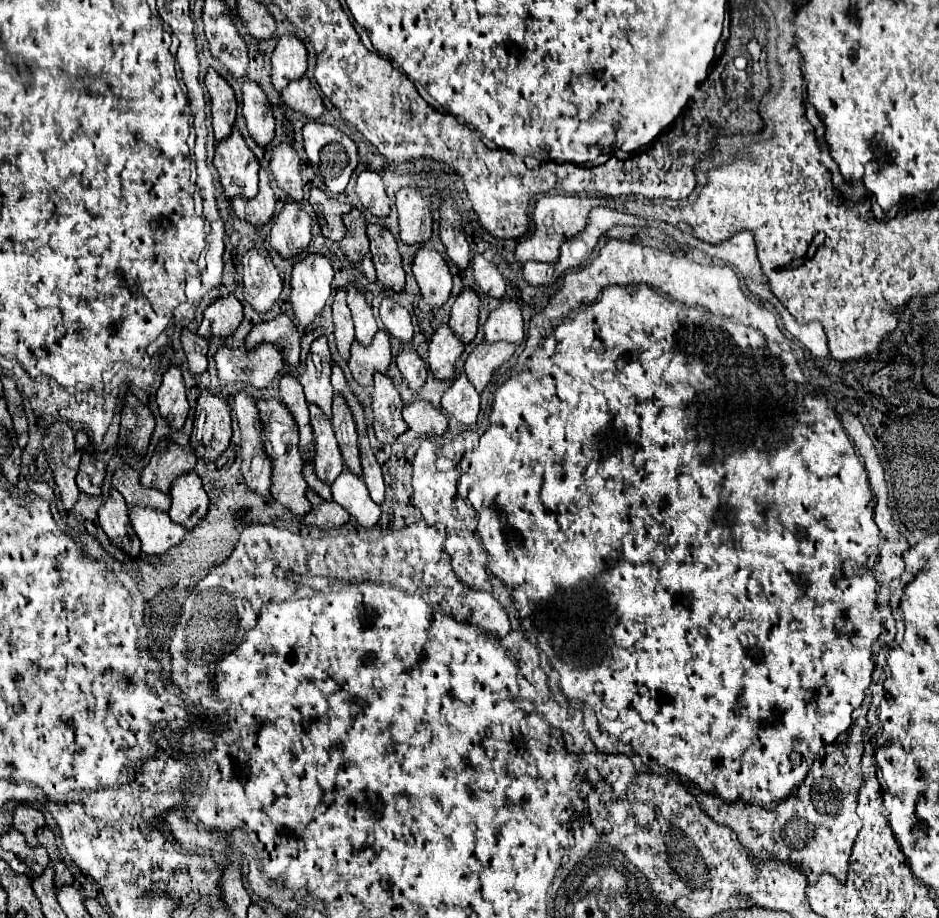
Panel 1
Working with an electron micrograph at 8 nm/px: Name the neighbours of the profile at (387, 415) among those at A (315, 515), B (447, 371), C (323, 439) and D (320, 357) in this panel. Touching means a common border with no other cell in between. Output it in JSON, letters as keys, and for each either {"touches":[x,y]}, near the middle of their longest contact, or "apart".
{"A":"apart","B":"apart","C":"apart","D":"apart"}

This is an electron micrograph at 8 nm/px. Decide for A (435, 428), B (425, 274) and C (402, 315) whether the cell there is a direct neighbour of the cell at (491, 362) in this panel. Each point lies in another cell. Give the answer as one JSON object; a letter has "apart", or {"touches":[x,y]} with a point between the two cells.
{"A":"apart","B":"apart","C":"apart"}

